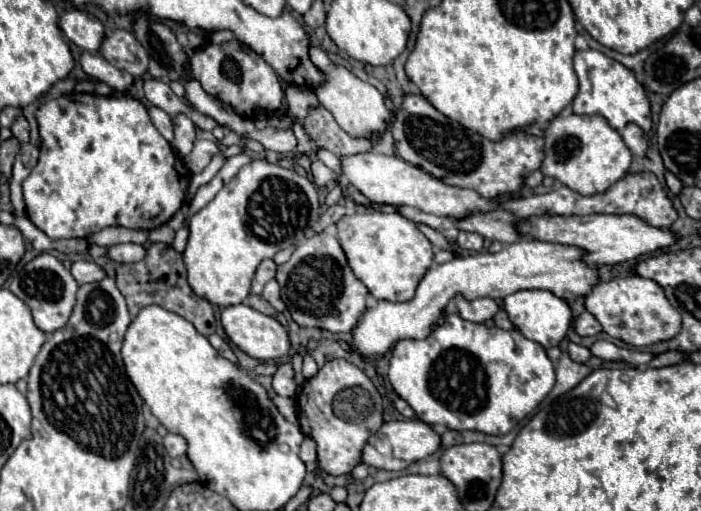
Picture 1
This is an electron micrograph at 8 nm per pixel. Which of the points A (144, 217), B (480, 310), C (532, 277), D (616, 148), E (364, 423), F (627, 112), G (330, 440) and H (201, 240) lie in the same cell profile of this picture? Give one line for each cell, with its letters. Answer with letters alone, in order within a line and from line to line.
A
B
C
D
E G
F
H

